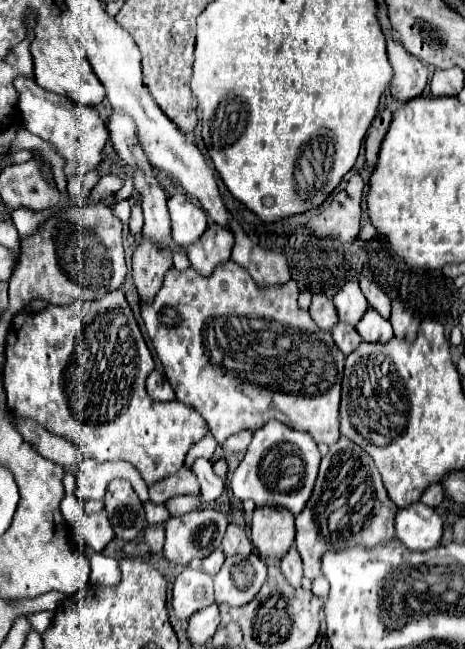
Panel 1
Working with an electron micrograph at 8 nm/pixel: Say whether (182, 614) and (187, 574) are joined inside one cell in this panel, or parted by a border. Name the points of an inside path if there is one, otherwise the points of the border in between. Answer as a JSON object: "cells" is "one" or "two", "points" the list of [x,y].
{"cells":"one","points":[[194,585]]}

